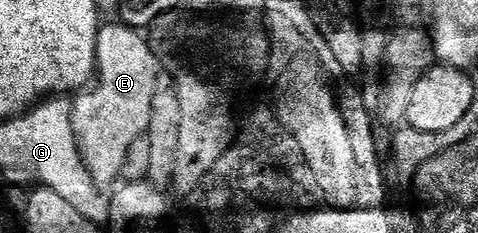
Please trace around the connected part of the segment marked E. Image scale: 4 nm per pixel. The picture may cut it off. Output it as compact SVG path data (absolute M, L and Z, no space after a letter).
M120 22L102 23L97 32L95 83L72 101L71 126L74 130L75 142L81 150L82 162L85 163L91 178L98 186L118 183L121 180L123 161L127 159L127 149L131 146L131 142L135 142L135 138L144 136L147 126L151 122L151 101L155 98L155 82L159 75L159 69L157 69L159 57L152 43L146 37L144 40L141 36L144 35L138 29L128 28Z

